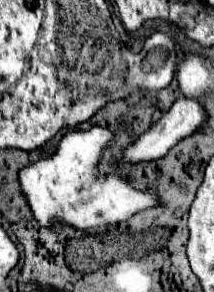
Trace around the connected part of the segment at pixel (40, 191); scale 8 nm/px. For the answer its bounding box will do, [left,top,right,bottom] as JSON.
[19,125,159,229]

